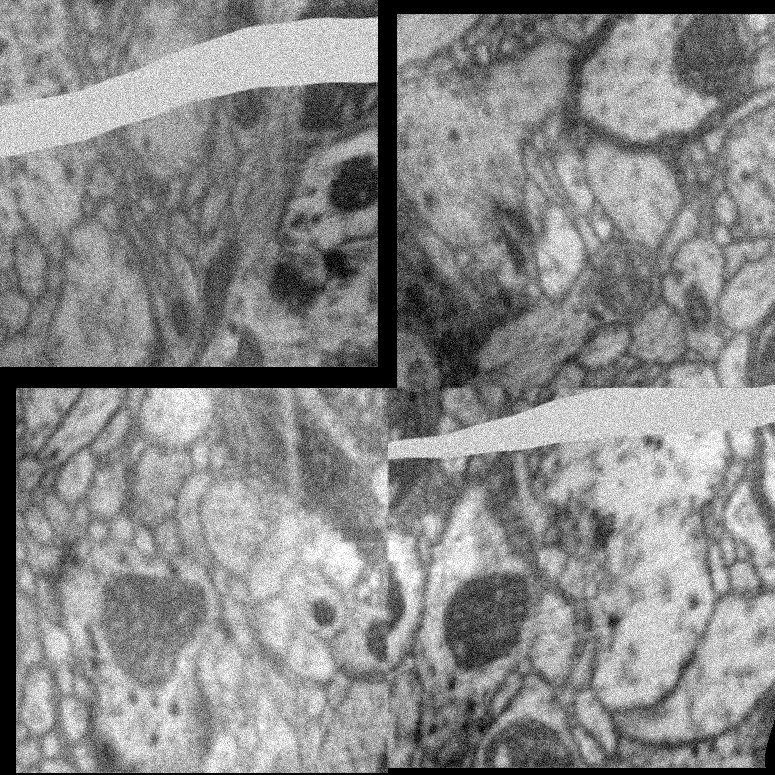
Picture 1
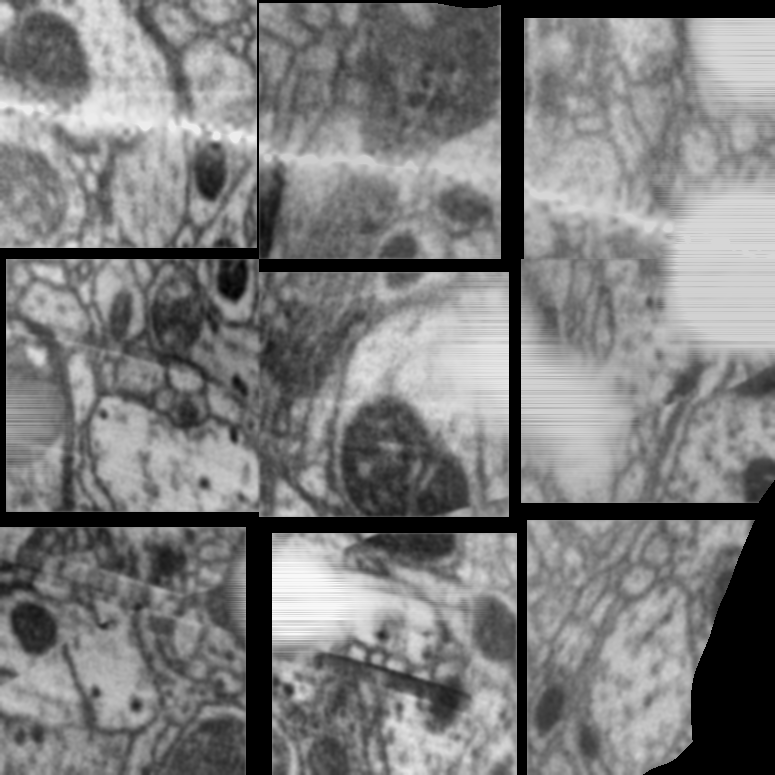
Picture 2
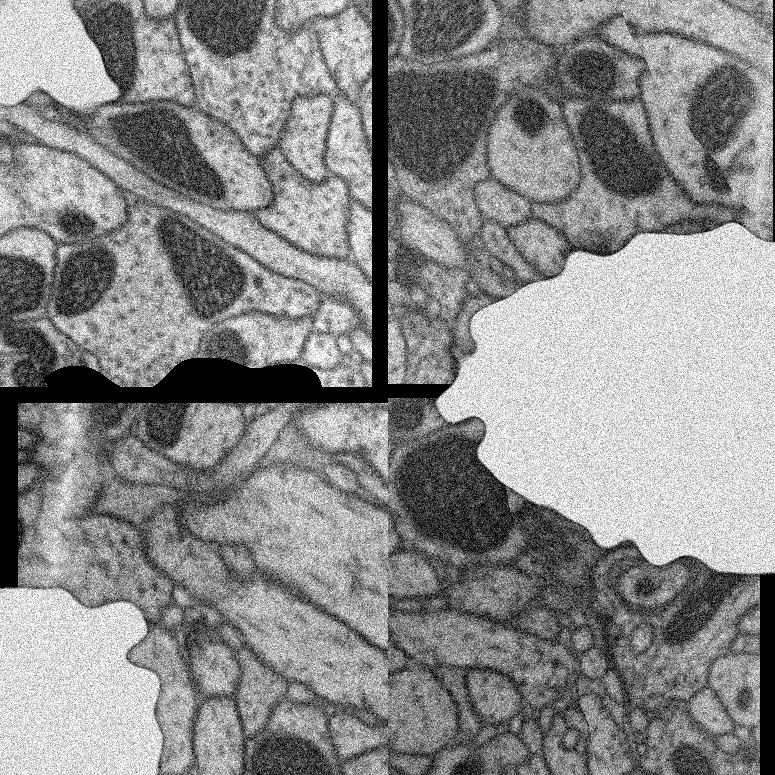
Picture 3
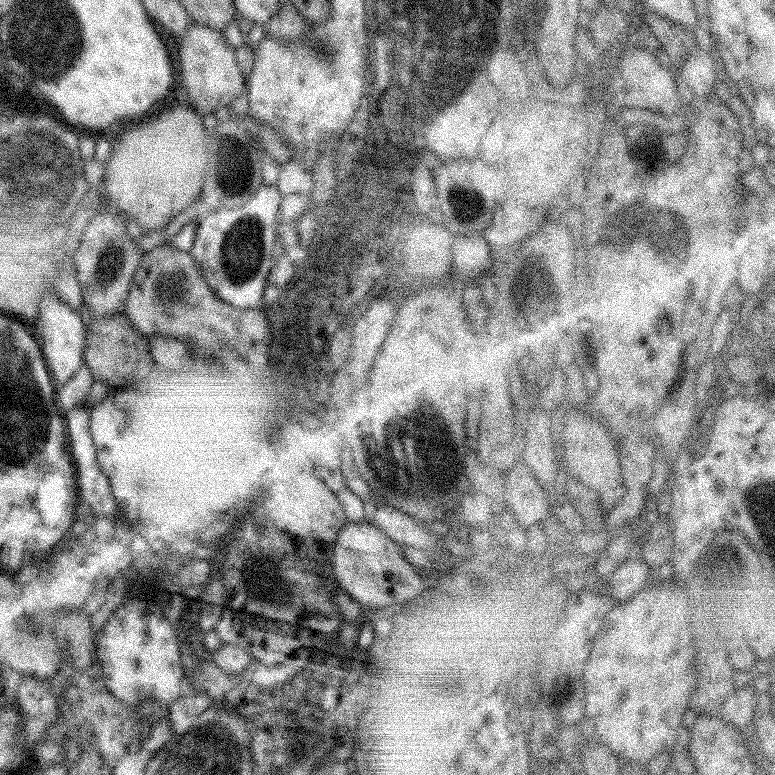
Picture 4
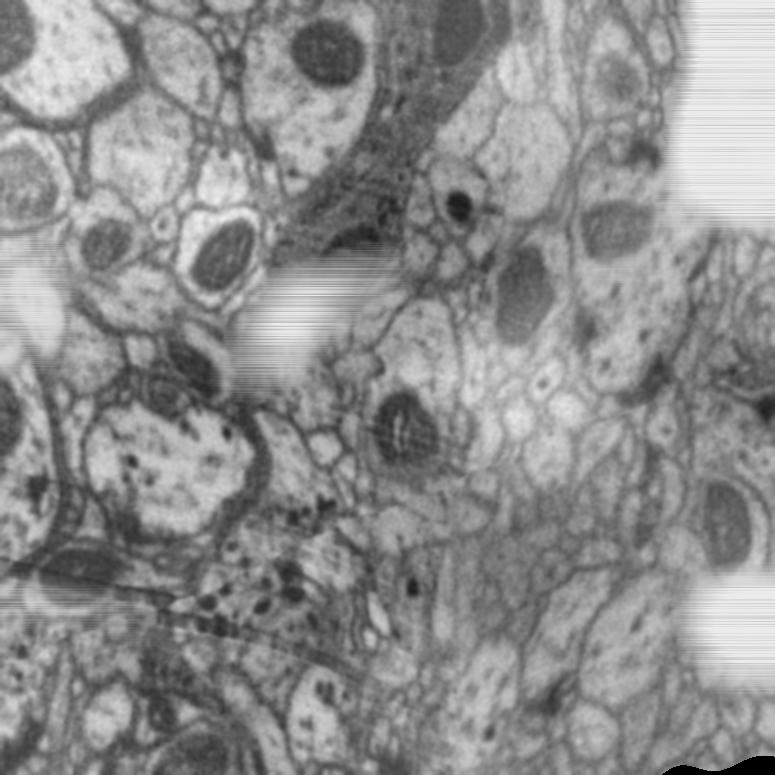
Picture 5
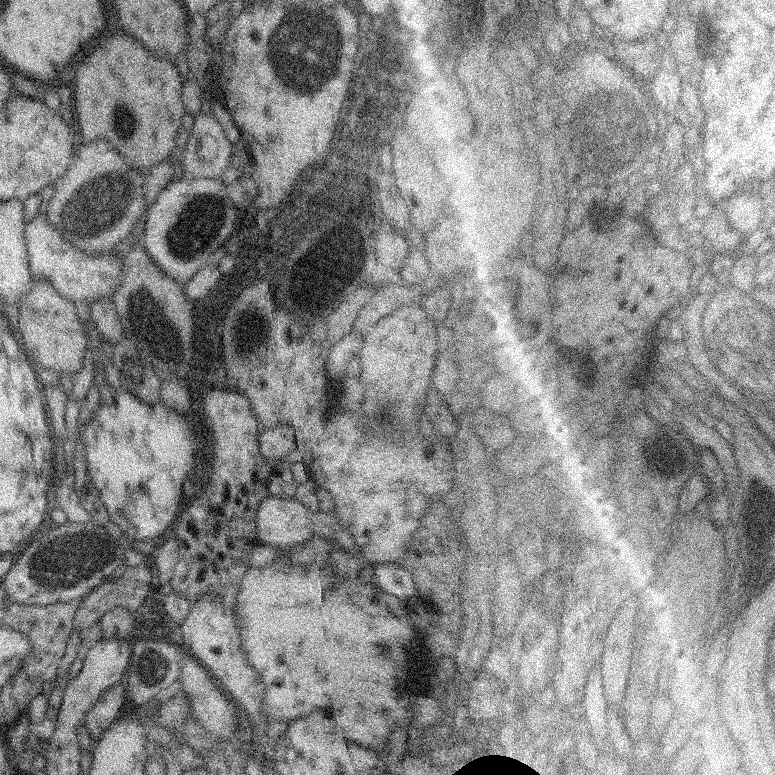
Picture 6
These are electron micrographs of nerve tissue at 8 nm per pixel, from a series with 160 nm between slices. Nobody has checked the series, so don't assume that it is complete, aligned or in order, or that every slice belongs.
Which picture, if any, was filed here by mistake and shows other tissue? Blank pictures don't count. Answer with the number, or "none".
3

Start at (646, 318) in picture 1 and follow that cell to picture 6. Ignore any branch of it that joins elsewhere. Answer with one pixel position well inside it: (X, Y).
(52, 333)

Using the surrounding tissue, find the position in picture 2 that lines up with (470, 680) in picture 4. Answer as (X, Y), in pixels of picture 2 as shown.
(476, 694)

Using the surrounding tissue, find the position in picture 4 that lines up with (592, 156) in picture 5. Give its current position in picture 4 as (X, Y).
(602, 151)

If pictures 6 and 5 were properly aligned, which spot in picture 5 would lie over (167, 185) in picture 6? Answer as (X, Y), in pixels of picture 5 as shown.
(181, 213)

